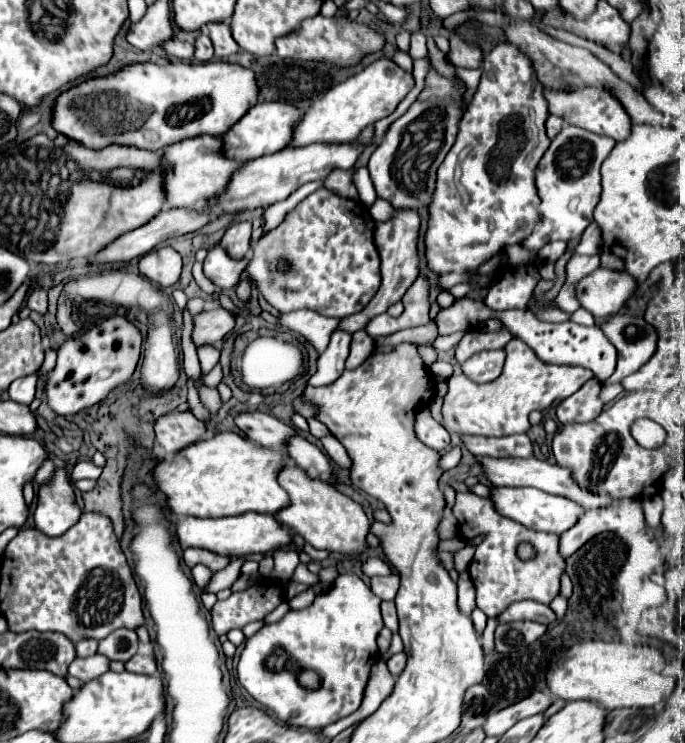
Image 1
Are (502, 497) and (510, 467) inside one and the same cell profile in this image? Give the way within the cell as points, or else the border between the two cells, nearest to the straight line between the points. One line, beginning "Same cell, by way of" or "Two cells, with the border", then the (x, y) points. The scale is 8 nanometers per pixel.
Two cells, with the border (494, 487), (537, 488), (548, 494), (569, 498), (580, 504), (582, 508)

